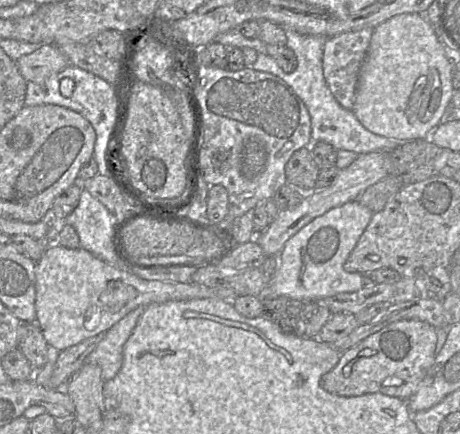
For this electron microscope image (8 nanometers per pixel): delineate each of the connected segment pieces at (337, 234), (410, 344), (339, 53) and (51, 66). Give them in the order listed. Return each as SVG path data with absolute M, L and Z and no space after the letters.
M354 200L332 208L312 220L286 242L279 254L279 269L271 277L263 295L257 297L260 300L262 298L288 297L302 302L315 302L325 297L360 290L363 287L362 274L346 272L343 265L368 226L373 214L369 208Z
M400 320L368 336L341 352L337 365L320 379L321 387L338 396L361 396L382 393L408 400L435 361L435 327L420 320Z
M374 28L327 38L323 47L323 74L338 103L352 110L358 77Z
M45 44L33 53L21 56L16 65L26 82L40 83L67 67L69 61L57 45Z

